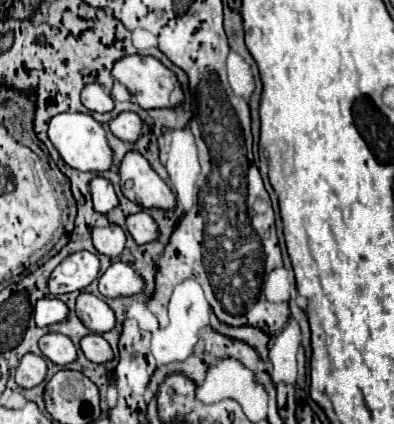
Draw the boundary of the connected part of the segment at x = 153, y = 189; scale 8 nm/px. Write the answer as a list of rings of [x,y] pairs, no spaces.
[[[129,151],[121,165],[119,165],[119,177],[123,185],[123,195],[139,203],[141,207],[157,207],[157,209],[175,209],[175,195],[167,187],[167,183],[153,171],[149,161],[137,153]]]

